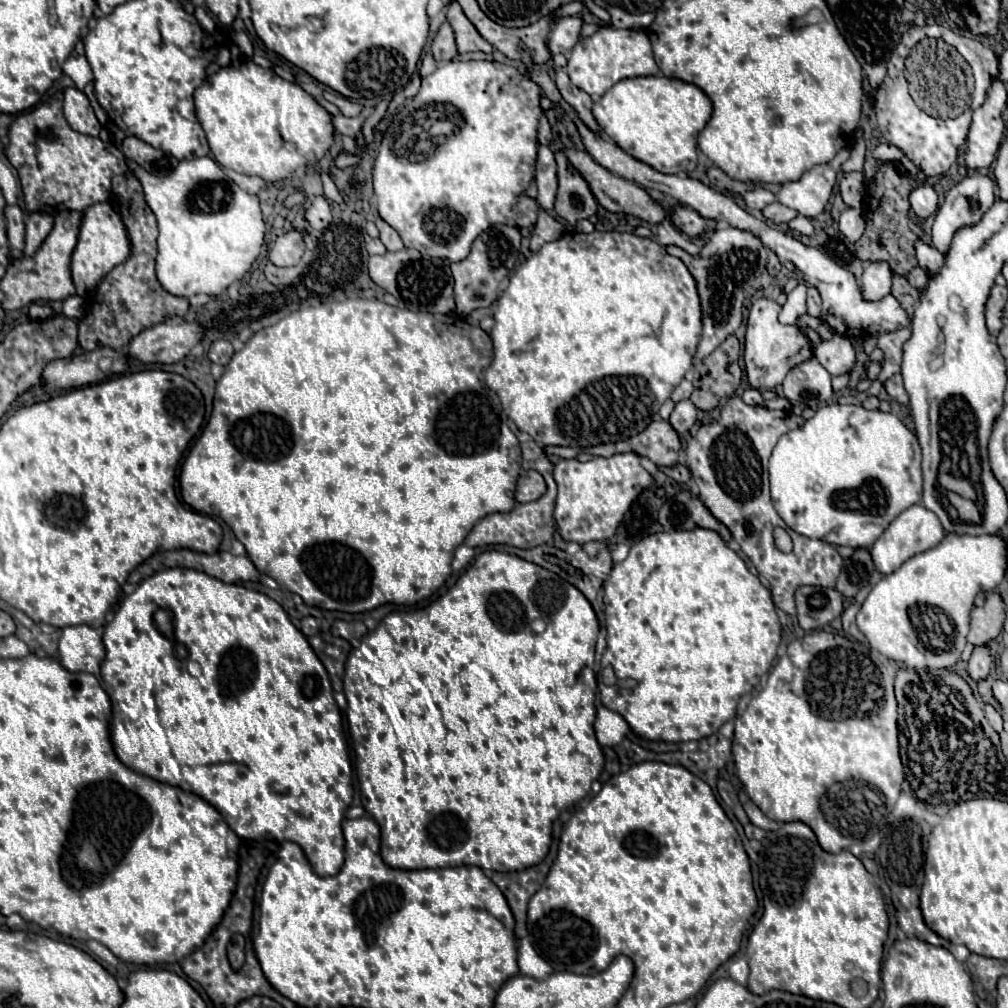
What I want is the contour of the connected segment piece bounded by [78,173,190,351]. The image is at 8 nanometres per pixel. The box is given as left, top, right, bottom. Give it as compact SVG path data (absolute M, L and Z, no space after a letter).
M118 175L112 179L114 197L118 213L124 219L132 241L132 257L120 265L116 265L104 281L96 289L96 301L108 311L108 315L86 315L78 321L78 341L84 351L94 351L98 347L112 347L114 351L122 351L134 335L142 329L148 329L158 323L166 323L172 317L184 317L188 311L188 301L182 297L174 297L164 291L156 279L154 271L154 257L156 257L156 239L158 239L158 225L152 211L146 211L146 201L142 195L140 181L134 175Z

